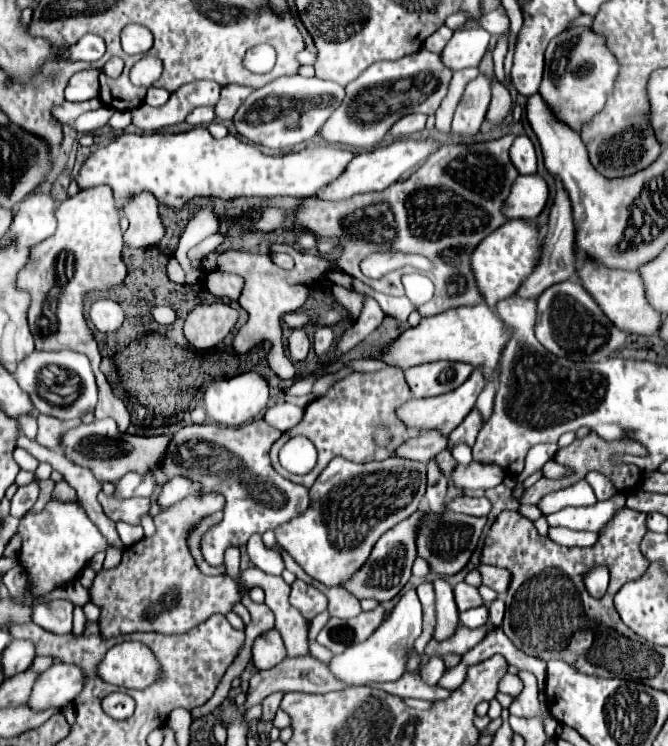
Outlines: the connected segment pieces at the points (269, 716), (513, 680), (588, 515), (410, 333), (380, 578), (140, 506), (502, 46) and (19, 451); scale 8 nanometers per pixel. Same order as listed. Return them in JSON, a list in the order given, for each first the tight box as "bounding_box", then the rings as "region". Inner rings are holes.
[{"bounding_box":[263,692,285,722],"region":[[[275,692],[275,694],[271,694],[271,696],[267,696],[267,698],[263,700],[263,720],[265,720],[265,722],[267,722],[267,720],[273,720],[275,712],[277,712],[277,708],[279,708],[279,704],[281,704],[283,694],[285,694],[285,692]]]},{"bounding_box":[499,674,523,696],"region":[[[505,674],[503,680],[499,682],[499,692],[509,694],[509,696],[517,696],[521,692],[521,688],[523,688],[521,678],[519,676],[513,676],[513,674]]]},{"bounding_box":[547,492,625,532],"region":[[[617,492],[611,500],[599,502],[595,506],[587,506],[587,508],[563,508],[561,512],[549,514],[547,522],[549,528],[569,528],[569,530],[589,530],[589,532],[601,532],[601,528],[605,528],[605,524],[609,524],[609,520],[613,520],[613,512],[617,512],[617,508],[625,506],[625,494]]]},{"bounding_box":[383,302,511,380],"region":[[[483,302],[477,306],[453,308],[437,316],[423,318],[419,326],[413,326],[403,332],[403,336],[383,352],[383,360],[397,368],[411,368],[417,364],[433,362],[433,360],[457,360],[469,362],[471,366],[485,366],[485,378],[493,380],[493,370],[501,360],[501,352],[509,342],[511,330],[495,312]]]},{"bounding_box":[341,512,421,602],"region":[[[415,512],[407,520],[399,522],[397,526],[393,526],[387,534],[383,534],[377,540],[377,544],[375,544],[369,560],[363,564],[363,568],[359,568],[341,586],[349,594],[353,594],[355,598],[359,598],[359,600],[373,598],[377,602],[385,602],[385,600],[395,598],[403,590],[403,586],[407,584],[407,580],[411,578],[411,566],[413,566],[413,560],[417,558],[417,552],[415,552],[415,524],[417,524],[419,518],[421,518],[421,512]]]},{"bounding_box":[97,492,151,526],"region":[[[99,492],[97,499],[111,520],[127,522],[131,526],[141,526],[141,518],[151,510],[151,498],[117,500],[115,496],[105,496]]]},{"bounding_box":[493,34,508,87],"region":[[[503,34],[501,38],[499,38],[499,42],[497,42],[497,46],[493,51],[493,63],[494,63],[494,71],[495,75],[503,86],[507,87],[507,83],[505,81],[505,73],[504,73],[504,59],[508,51],[508,37],[506,34]]]},{"bounding_box":[15,448,37,472],"region":[[[15,448],[15,462],[21,466],[21,470],[29,470],[29,472],[35,472],[35,468],[37,468],[37,460],[27,452],[27,450],[23,450],[23,448]]]}]

